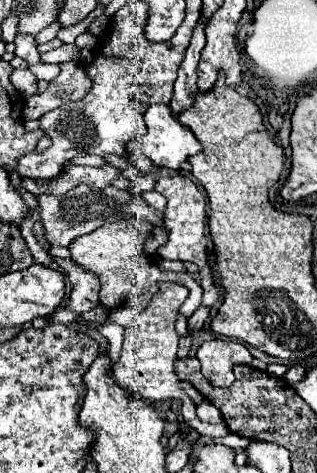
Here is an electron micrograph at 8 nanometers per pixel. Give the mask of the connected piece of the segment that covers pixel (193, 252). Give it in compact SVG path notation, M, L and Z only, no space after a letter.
M173 175L173 177L161 177L155 183L155 191L161 193L167 199L165 205L165 229L169 235L169 241L159 249L159 255L163 259L185 259L193 261L199 267L201 273L201 287L203 287L203 305L211 307L219 299L219 287L215 285L213 271L209 265L209 253L207 253L207 237L205 237L205 223L207 223L207 201L205 195L195 187L195 183L189 177Z

